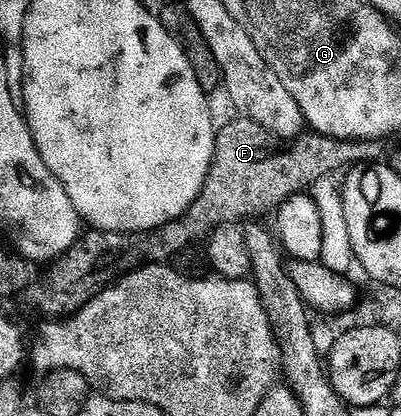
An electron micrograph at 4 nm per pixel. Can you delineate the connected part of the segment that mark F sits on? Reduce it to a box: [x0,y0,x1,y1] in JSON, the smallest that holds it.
[25,116,383,319]

